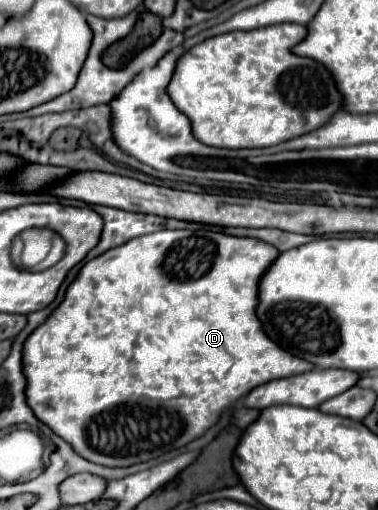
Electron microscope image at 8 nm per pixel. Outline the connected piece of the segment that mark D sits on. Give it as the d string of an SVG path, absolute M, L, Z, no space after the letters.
M161 230L149 236L139 236L137 240L129 240L129 244L123 244L121 248L113 248L93 258L81 268L77 280L67 288L63 304L25 342L23 348L23 372L27 378L25 394L33 414L41 422L45 422L55 434L67 440L75 448L75 452L81 454L83 458L103 466L133 466L139 462L147 462L151 458L159 458L171 450L183 448L185 444L203 436L213 424L217 424L217 420L229 406L247 396L253 388L277 378L287 378L293 374L313 370L315 366L309 364L307 360L301 360L285 352L281 346L273 344L273 340L265 336L261 322L257 318L261 276L277 260L279 254L281 252L277 252L277 248L265 244L263 240L229 236L211 230Z

